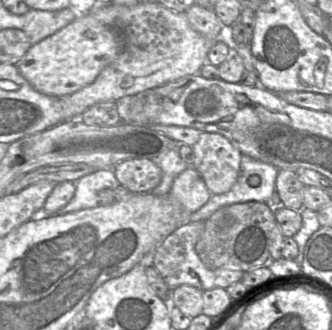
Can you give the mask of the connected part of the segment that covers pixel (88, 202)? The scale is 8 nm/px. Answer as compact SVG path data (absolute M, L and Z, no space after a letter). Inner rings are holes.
M96 169L75 182L73 198L55 214L67 214L98 206L98 192L120 186L113 169Z

